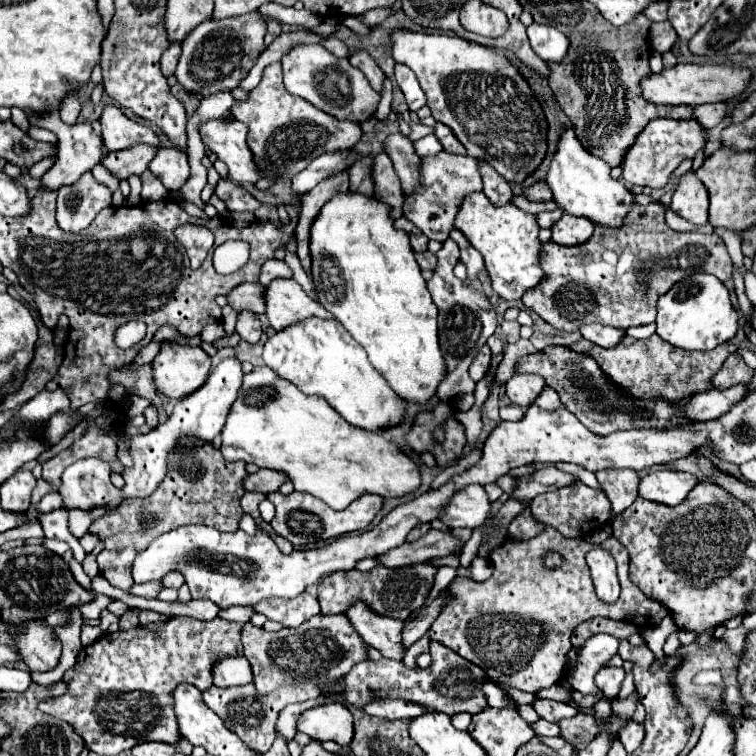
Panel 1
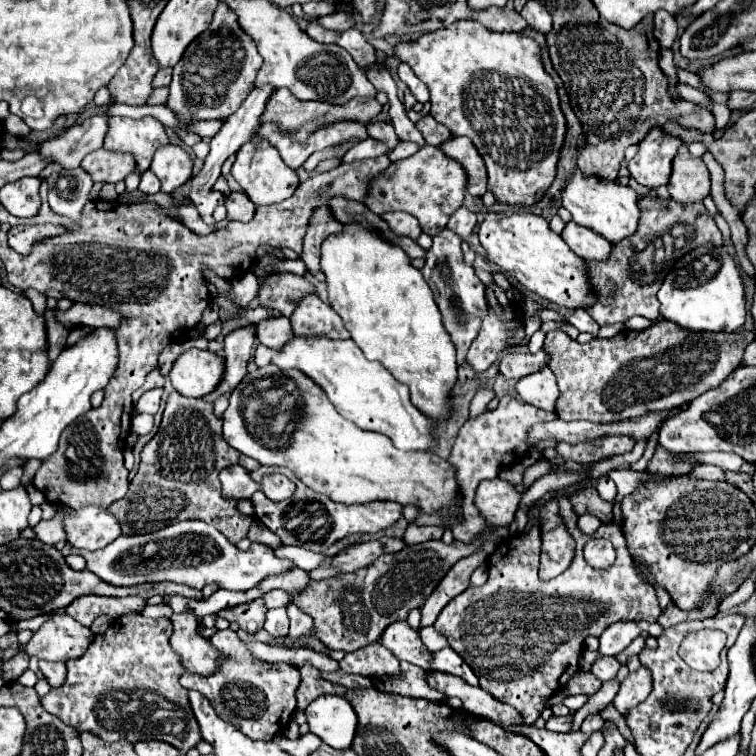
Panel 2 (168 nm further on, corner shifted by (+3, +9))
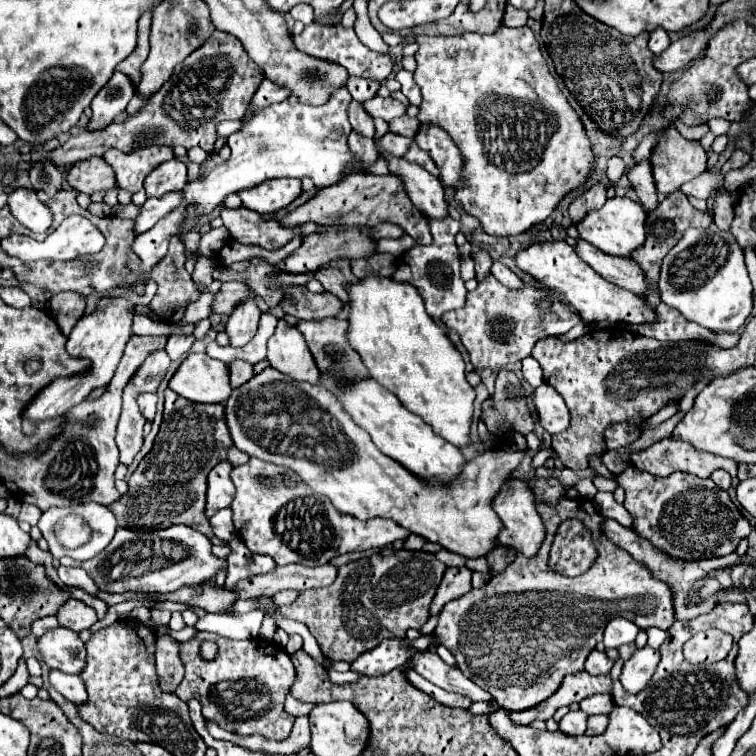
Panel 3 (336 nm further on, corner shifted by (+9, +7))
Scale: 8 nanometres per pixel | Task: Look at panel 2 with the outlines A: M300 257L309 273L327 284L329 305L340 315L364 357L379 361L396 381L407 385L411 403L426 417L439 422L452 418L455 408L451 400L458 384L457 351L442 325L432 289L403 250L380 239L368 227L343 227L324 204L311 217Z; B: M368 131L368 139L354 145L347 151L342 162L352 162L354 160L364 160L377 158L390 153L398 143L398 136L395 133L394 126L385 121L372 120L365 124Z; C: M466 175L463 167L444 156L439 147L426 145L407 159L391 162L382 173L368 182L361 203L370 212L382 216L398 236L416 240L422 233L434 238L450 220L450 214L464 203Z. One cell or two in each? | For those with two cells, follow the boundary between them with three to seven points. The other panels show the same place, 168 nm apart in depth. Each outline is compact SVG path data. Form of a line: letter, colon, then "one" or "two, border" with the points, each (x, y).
A: two, border (343, 227), (338, 234), (328, 236), (320, 246), (320, 268), (325, 277), (325, 282)
B: two, border (368, 136), (381, 140), (389, 150)
C: two, border (382, 216), (386, 212), (393, 210), (408, 212), (418, 221), (418, 227), (422, 232)

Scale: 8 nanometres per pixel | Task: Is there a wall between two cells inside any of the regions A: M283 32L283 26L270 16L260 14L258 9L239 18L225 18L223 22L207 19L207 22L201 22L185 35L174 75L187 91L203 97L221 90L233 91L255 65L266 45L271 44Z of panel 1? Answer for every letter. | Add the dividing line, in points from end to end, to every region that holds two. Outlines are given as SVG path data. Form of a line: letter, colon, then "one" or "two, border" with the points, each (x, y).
A: two, border (262, 14), (260, 16), (266, 23), (266, 30), (262, 39), (265, 45)

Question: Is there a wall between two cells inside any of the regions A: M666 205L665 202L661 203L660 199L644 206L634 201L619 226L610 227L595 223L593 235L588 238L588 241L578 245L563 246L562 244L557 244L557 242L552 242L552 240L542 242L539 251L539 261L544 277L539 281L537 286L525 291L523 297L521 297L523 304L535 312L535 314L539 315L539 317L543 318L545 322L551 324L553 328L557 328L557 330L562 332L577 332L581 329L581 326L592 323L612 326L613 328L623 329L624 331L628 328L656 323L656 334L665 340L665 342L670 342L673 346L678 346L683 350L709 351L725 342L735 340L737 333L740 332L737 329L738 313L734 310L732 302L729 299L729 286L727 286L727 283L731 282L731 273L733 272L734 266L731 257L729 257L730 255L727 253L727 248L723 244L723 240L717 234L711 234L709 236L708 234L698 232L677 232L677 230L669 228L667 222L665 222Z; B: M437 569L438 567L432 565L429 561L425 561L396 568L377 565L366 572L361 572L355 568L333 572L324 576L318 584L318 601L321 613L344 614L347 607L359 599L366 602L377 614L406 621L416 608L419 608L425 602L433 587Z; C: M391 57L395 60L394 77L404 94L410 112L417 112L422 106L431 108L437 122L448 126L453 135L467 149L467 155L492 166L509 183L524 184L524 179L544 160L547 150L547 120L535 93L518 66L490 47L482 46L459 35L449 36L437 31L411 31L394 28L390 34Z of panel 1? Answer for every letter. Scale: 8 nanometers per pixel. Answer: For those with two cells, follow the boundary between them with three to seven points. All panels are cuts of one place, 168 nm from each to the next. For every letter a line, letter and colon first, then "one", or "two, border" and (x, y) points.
A: two, border (726, 284), (710, 273), (700, 272), (686, 276), (657, 299), (656, 322)
B: one
C: two, border (396, 63), (403, 63), (414, 73), (426, 97), (426, 103)

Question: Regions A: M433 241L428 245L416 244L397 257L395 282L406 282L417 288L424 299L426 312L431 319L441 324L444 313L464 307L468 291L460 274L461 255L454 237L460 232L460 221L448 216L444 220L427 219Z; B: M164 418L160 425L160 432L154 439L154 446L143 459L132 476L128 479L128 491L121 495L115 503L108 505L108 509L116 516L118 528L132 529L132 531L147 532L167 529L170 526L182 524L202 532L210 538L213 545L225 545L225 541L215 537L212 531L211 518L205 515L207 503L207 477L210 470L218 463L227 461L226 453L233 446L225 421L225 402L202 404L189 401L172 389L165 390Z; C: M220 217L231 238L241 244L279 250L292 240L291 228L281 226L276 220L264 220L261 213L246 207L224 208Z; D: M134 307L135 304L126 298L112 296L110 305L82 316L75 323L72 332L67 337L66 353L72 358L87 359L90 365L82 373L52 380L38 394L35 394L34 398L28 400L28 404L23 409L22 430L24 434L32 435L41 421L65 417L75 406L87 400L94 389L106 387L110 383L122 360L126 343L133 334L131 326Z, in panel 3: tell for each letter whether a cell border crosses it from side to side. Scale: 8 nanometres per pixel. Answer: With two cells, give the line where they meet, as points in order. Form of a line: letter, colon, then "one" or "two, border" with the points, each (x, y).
A: one
B: one
C: one
D: one

